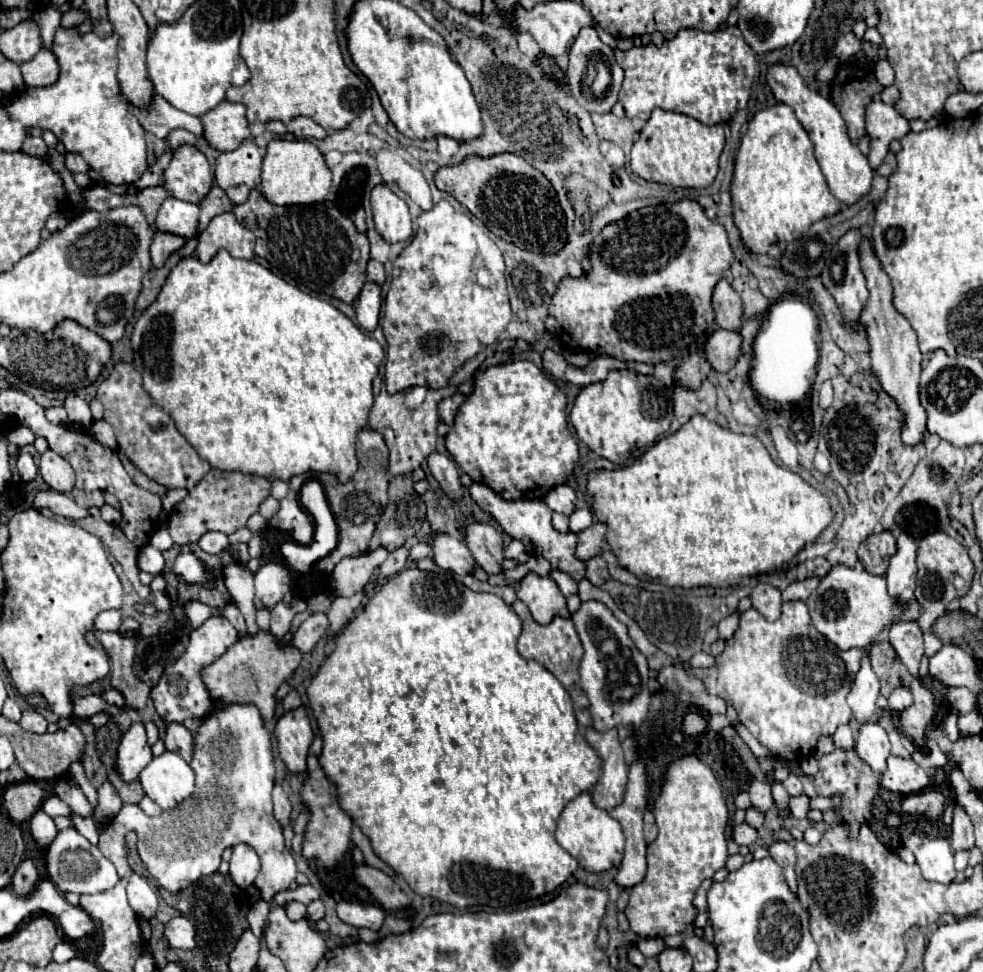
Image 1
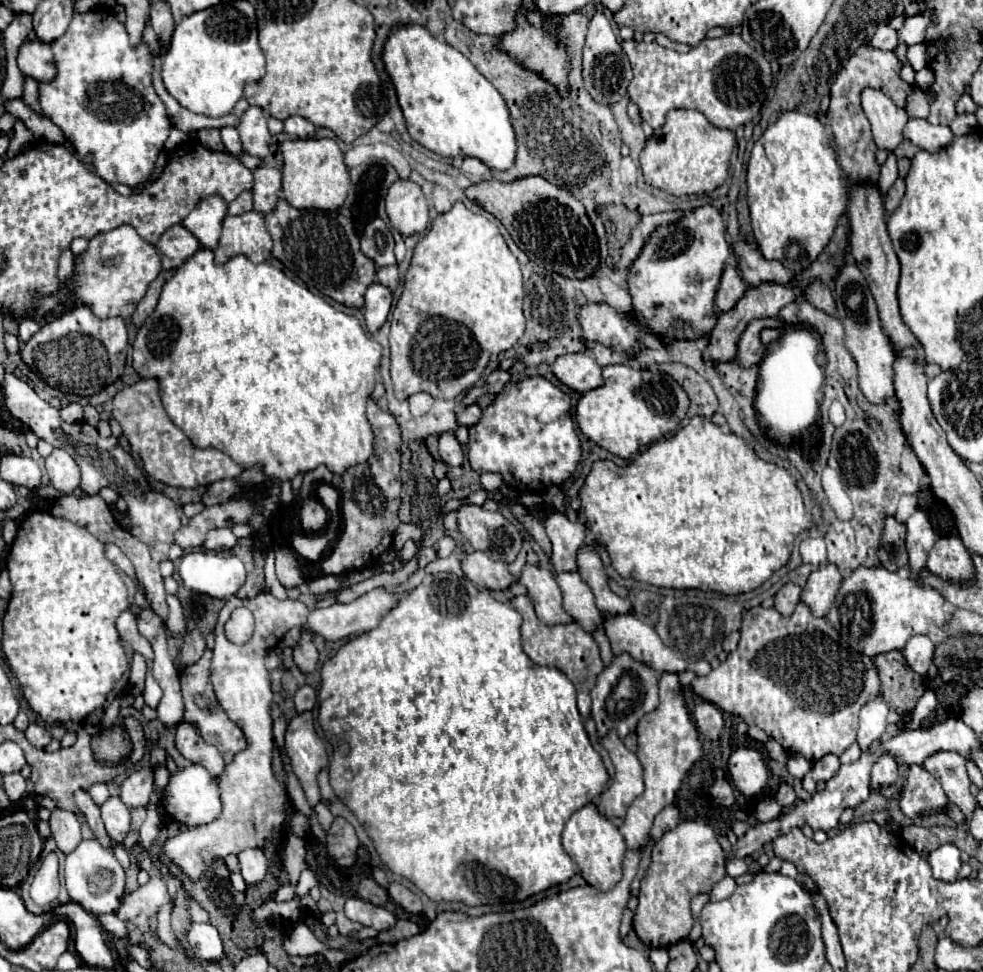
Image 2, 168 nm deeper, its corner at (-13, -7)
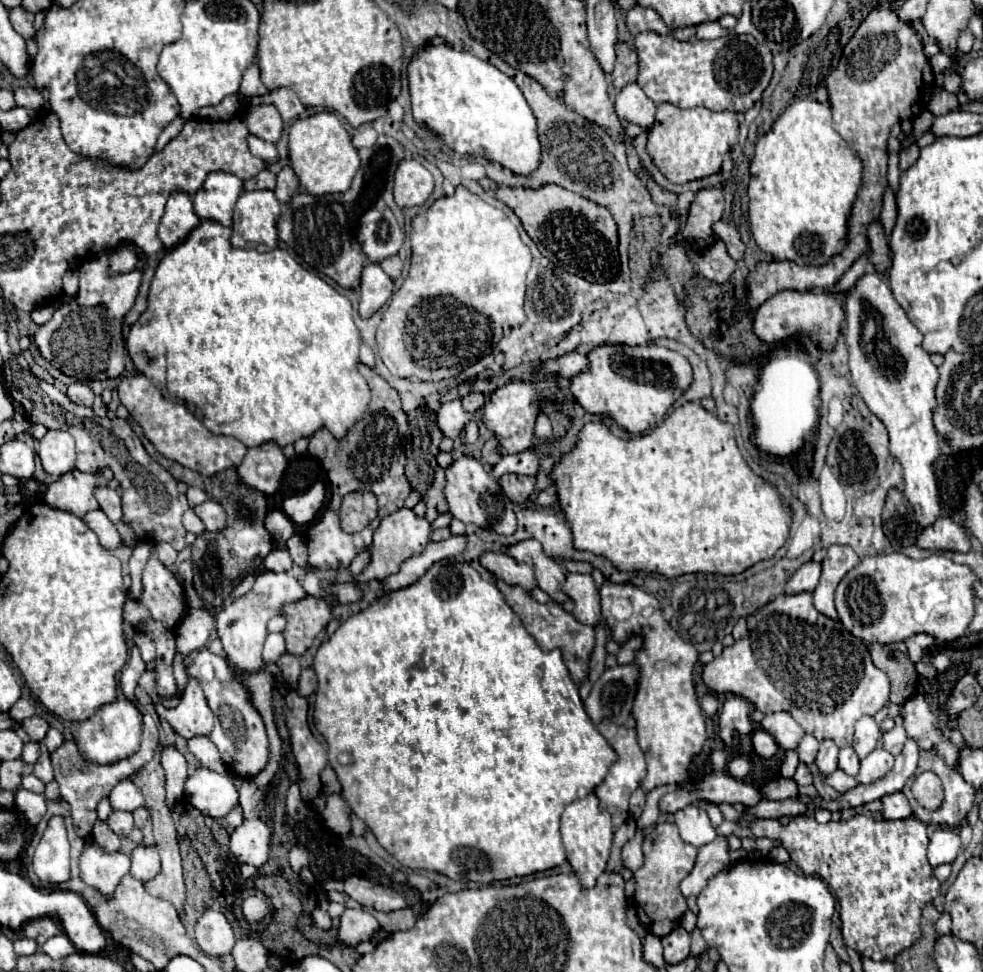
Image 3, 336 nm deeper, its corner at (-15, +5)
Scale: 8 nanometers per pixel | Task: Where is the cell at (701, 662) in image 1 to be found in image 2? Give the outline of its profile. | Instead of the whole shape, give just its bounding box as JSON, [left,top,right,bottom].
[604,614,710,676]

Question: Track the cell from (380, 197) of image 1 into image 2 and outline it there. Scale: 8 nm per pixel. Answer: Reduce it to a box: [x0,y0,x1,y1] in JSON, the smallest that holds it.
[386,180,428,236]

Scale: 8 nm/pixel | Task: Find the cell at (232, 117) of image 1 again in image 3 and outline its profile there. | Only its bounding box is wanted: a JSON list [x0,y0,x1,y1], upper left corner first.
[244,104,282,142]

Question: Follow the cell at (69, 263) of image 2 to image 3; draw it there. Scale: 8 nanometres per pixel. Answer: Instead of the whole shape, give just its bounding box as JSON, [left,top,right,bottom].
[64,270,78,296]

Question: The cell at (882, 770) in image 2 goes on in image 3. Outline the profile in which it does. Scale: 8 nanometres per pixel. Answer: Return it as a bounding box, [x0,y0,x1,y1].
[856,748,894,784]

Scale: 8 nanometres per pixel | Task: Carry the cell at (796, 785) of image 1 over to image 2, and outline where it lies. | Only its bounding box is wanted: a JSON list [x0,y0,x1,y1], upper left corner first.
[802,754,838,792]

